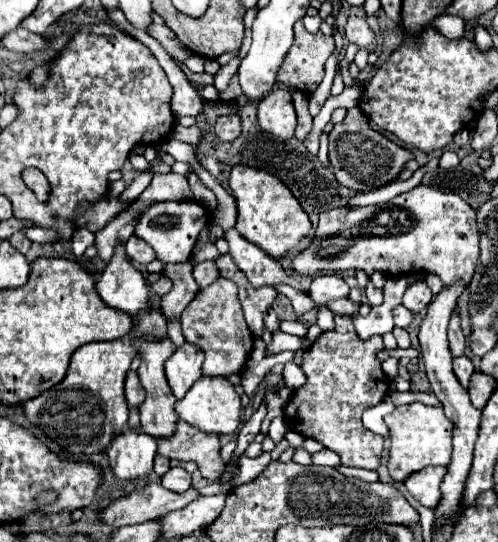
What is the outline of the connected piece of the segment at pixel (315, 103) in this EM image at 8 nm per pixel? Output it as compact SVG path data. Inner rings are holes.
M336 47L325 64L325 75L322 82L314 92L308 95L308 109L313 118L318 115L325 101L331 95L331 86L336 73L339 52L340 50Z

